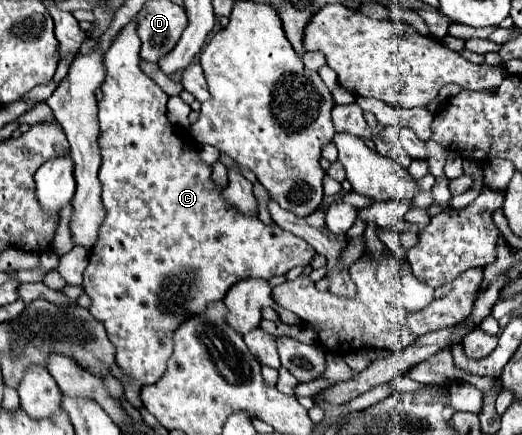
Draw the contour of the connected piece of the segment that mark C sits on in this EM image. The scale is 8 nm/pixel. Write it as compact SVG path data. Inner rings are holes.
M134 17L114 39L112 47L106 51L104 61L106 61L106 79L102 83L102 93L104 99L98 101L98 121L100 121L100 137L98 137L98 145L100 145L100 155L102 155L102 167L100 167L100 183L102 183L102 203L104 203L104 211L106 217L100 225L98 231L98 239L96 245L90 251L90 263L84 271L84 291L86 295L92 299L90 305L90 315L94 315L94 319L98 319L100 323L104 323L106 333L110 335L110 341L116 347L116 364L120 365L120 369L126 371L126 375L130 375L132 381L127 384L123 383L124 393L127 401L136 409L142 407L140 399L140 389L144 385L156 383L164 371L166 371L166 361L172 353L172 333L178 329L178 325L182 323L182 319L202 313L206 309L208 303L214 301L222 301L226 291L238 283L240 279L246 277L262 277L262 279L270 279L274 275L286 275L292 267L296 265L308 265L314 257L314 249L300 237L282 231L278 225L264 225L260 219L250 217L250 215L242 215L234 205L228 205L222 199L222 191L220 187L216 187L210 179L212 169L200 161L200 157L196 157L196 151L190 147L190 141L184 141L184 133L180 127L174 127L168 117L166 117L166 101L168 95L148 77L144 75L144 71L140 69L140 39L138 39L138 17Z

